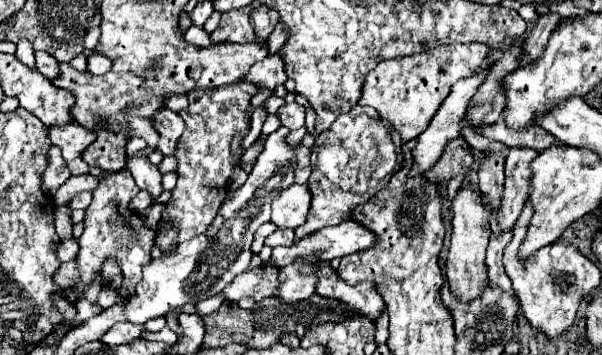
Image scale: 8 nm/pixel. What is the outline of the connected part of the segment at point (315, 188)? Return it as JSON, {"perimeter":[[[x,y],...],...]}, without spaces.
{"perimeter":[[[312,170],[312,176],[308,178],[308,188],[312,194],[310,210],[306,222],[296,228],[296,240],[316,232],[318,228],[336,226],[344,222],[346,212],[350,212],[352,206],[364,204],[370,198],[368,194],[360,196],[360,194],[342,192],[340,188],[334,188],[334,184],[330,184],[330,180],[326,180],[318,170]]]}

